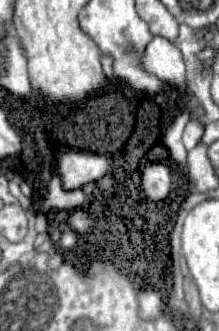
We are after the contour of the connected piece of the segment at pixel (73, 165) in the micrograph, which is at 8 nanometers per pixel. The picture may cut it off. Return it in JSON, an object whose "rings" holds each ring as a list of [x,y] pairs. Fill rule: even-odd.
{"rings":[[[59,150],[57,152],[57,170],[65,190],[81,188],[87,182],[97,182],[113,168],[113,160],[109,156],[93,154],[87,150]]]}

